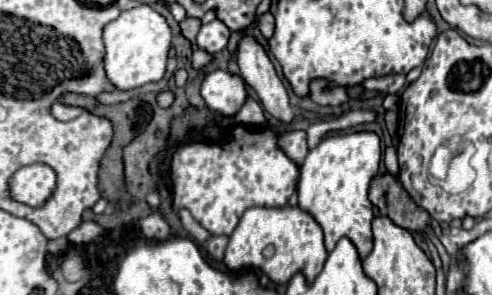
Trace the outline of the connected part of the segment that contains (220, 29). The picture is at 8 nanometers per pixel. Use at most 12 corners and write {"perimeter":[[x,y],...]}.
{"perimeter":[[220,19],[200,27],[196,45],[206,53],[226,47],[230,29]]}

